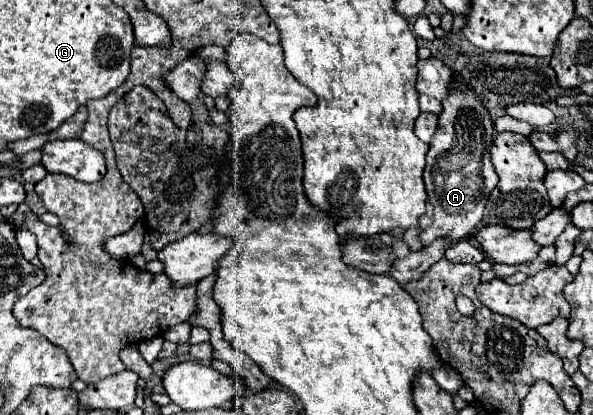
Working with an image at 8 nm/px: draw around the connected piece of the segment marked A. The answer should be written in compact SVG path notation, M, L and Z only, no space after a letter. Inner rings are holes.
M455 83L453 93L443 101L443 113L439 115L439 129L429 143L425 165L425 189L433 209L433 223L421 233L421 243L431 245L433 239L447 235L459 241L471 233L483 217L485 203L493 187L497 185L497 173L491 163L493 121L489 111L473 97L463 85ZM471 141L479 141L475 147Z

